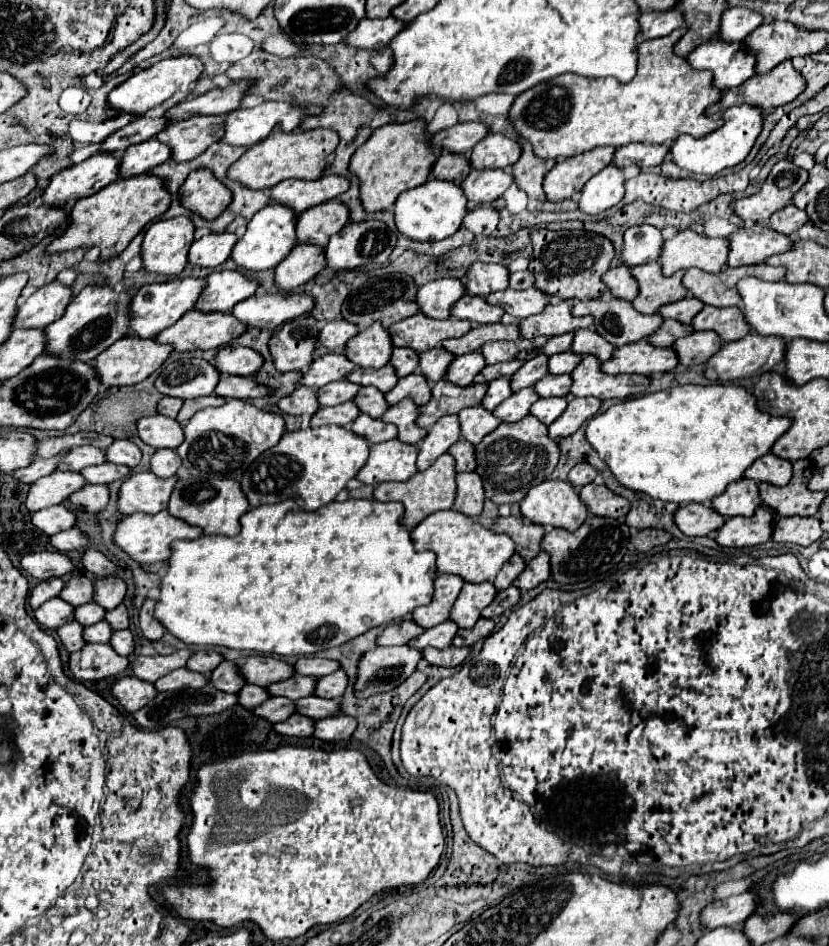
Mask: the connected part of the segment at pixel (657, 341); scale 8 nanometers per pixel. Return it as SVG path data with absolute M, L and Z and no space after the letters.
M665 319L663 325L657 329L657 333L653 333L649 337L649 343L657 345L657 347L671 347L671 343L675 343L679 337L685 335L693 335L693 325L685 325L685 323L677 323L675 319Z

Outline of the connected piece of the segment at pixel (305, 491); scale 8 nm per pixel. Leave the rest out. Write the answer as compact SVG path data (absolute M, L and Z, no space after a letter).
M309 427L299 431L287 431L281 441L267 449L257 461L249 465L243 475L241 487L253 507L265 503L277 503L283 499L293 499L305 511L317 511L319 507L335 501L337 493L345 489L347 481L357 477L361 467L369 459L371 443L353 435L349 427Z

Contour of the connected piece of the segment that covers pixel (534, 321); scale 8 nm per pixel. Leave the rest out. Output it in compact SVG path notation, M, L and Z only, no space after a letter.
M557 299L557 301L551 301L543 313L521 319L519 321L521 337L525 337L525 339L533 339L539 335L555 337L555 335L561 335L567 331L593 327L593 315L573 317L573 313L571 313L573 305L575 305L573 299Z

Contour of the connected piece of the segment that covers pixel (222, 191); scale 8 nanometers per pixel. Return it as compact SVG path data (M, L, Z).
M209 169L193 171L179 191L181 205L205 221L217 219L231 203L231 191L217 181Z

